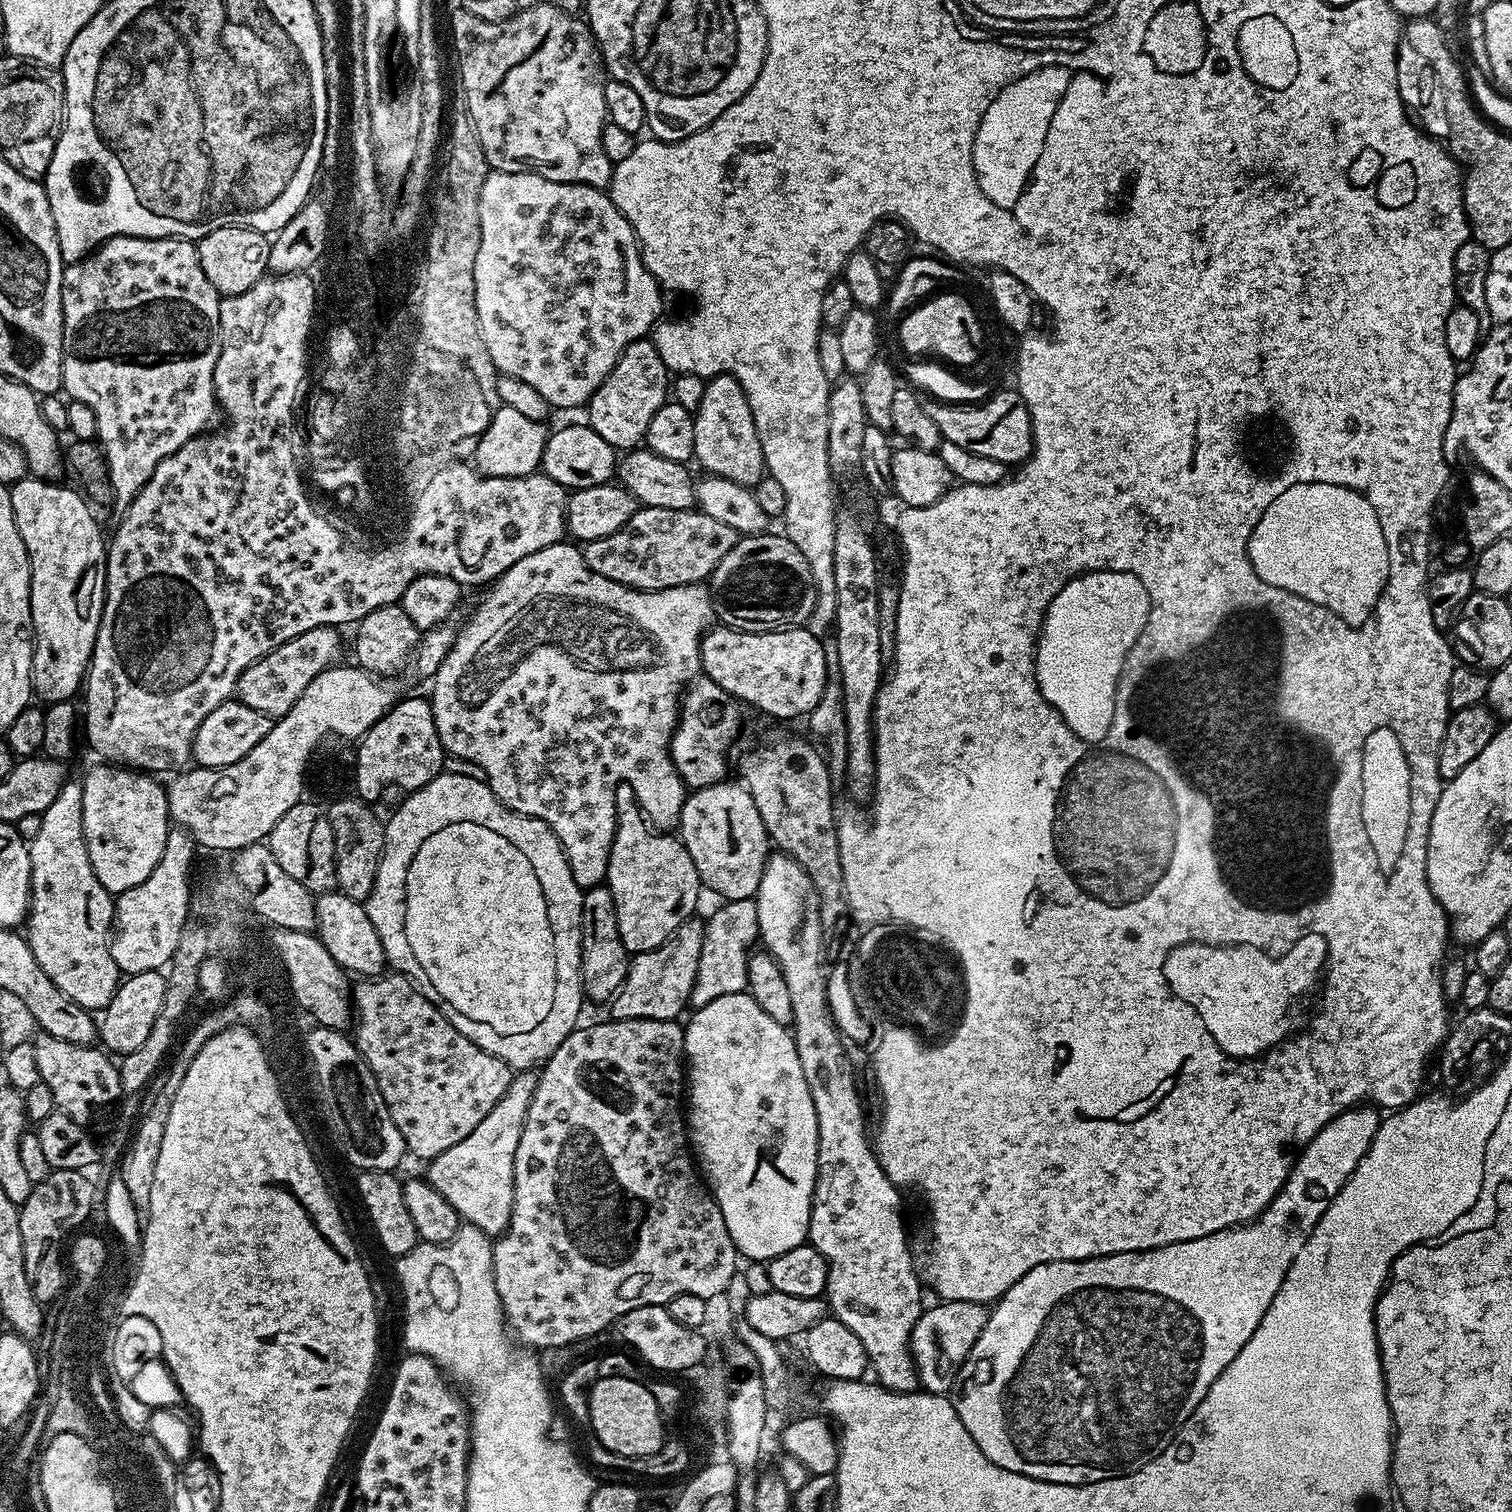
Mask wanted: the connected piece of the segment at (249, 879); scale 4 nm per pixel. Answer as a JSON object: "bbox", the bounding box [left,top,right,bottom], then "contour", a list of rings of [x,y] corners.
{"bbox":[230,842,316,932],"contour":[[[261,842],[241,848],[231,857],[230,869],[236,876],[236,883],[246,897],[247,907],[252,907],[256,916],[261,916],[272,928],[289,928],[299,932],[312,932],[316,928],[316,902],[314,893],[302,882],[297,882],[278,866],[267,843]]]}

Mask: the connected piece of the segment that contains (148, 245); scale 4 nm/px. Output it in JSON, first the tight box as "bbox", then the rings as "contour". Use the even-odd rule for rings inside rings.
{"bbox":[62,236,221,506],"contour":[[[116,236],[113,240],[105,240],[94,252],[89,252],[78,262],[67,265],[62,274],[62,306],[64,307],[64,383],[63,391],[71,399],[86,402],[90,410],[94,410],[94,418],[98,421],[96,440],[107,464],[107,487],[111,499],[116,499],[120,506],[127,506],[146,486],[150,474],[170,454],[174,454],[186,442],[198,435],[207,433],[213,427],[212,419],[218,416],[216,391],[214,390],[214,366],[220,353],[220,302],[221,295],[202,271],[202,262],[196,253],[196,244],[183,238],[165,238],[151,240],[141,236]]]}

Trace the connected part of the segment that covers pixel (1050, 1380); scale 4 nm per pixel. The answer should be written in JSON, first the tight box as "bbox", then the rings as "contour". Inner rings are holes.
{"bbox":[954,1106,1382,1484],"contour":[[[1357,1106],[1348,1108],[1338,1114],[1303,1148],[1299,1149],[1293,1166],[1288,1172],[1288,1180],[1280,1188],[1280,1192],[1266,1206],[1266,1210],[1255,1220],[1249,1220],[1235,1228],[1227,1228],[1202,1238],[1194,1238],[1186,1242],[1174,1242],[1161,1248],[1151,1248],[1145,1252],[1123,1252],[1109,1256],[1095,1256],[1089,1260],[1059,1260],[1042,1266],[1034,1266],[1030,1274],[1018,1278],[1006,1294],[995,1301],[989,1311],[988,1321],[978,1334],[978,1342],[970,1350],[967,1360],[960,1368],[958,1391],[954,1396],[956,1413],[962,1418],[962,1426],[970,1430],[970,1438],[978,1442],[978,1450],[990,1458],[998,1466],[1006,1470],[1014,1470],[1018,1474],[1026,1474],[1035,1480],[1045,1480],[1055,1484],[1089,1484],[1115,1476],[1125,1476],[1137,1472],[1146,1462],[1158,1458],[1166,1446],[1176,1437],[1176,1431],[1184,1425],[1186,1418],[1200,1405],[1200,1399],[1214,1386],[1218,1374],[1238,1358],[1238,1350],[1250,1342],[1254,1330],[1258,1330],[1258,1322],[1270,1310],[1270,1302],[1274,1302],[1274,1294],[1282,1286],[1294,1258],[1298,1258],[1298,1250],[1306,1246],[1308,1236],[1320,1220],[1328,1204],[1340,1192],[1340,1188],[1354,1174],[1358,1162],[1370,1150],[1374,1142],[1374,1134],[1378,1134],[1382,1116],[1375,1107]]]}

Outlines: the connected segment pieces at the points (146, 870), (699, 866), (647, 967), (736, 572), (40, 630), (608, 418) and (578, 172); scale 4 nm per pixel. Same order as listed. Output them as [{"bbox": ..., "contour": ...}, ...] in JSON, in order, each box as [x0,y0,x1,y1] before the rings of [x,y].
[{"bbox":[82,762,170,894],"contour":[[[108,762],[97,763],[97,768],[82,776],[84,793],[82,794],[82,822],[84,837],[90,854],[90,866],[98,874],[98,882],[106,890],[119,894],[138,886],[150,878],[151,872],[158,866],[166,850],[166,840],[170,829],[168,815],[168,794],[163,783],[159,784],[155,775],[143,770],[133,770],[127,766],[113,766]]]},{"bbox":[678,778,770,900],"contour":[[[725,778],[719,784],[711,784],[705,788],[689,791],[684,798],[680,811],[678,839],[684,845],[694,866],[700,875],[700,883],[718,895],[729,900],[751,900],[758,890],[758,882],[762,882],[764,863],[770,855],[768,831],[762,822],[762,814],[758,814],[758,806],[754,806],[754,798],[748,793],[743,783],[736,784],[731,778]]]},{"bbox":[610,918,705,1020],"contour":[[[689,918],[674,930],[674,934],[662,946],[649,952],[637,952],[628,961],[628,973],[622,986],[610,1001],[611,1019],[614,1020],[676,1020],[679,1012],[689,1007],[694,990],[694,982],[698,978],[698,958],[702,958],[702,938],[705,921]]]},{"bbox":[710,531,816,632],"contour":[[[766,531],[761,532],[758,536],[740,536],[733,548],[726,554],[726,558],[722,558],[722,562],[718,562],[718,566],[712,572],[710,577],[712,610],[715,619],[723,627],[737,628],[743,632],[777,632],[780,628],[799,628],[807,625],[812,611],[815,610],[816,588],[814,586],[814,574],[810,574],[810,566],[806,563],[806,558],[802,558],[802,550],[798,550],[798,546],[794,546],[794,542],[790,542],[788,537],[783,534],[772,535],[771,531]]]},{"bbox":[8,478,108,705],"contour":[[[25,478],[18,483],[11,485],[8,489],[10,494],[10,506],[14,510],[14,522],[18,526],[18,534],[22,534],[22,542],[26,546],[26,554],[30,562],[32,571],[32,581],[30,582],[30,602],[32,603],[32,631],[34,633],[34,643],[32,645],[32,690],[37,697],[44,699],[45,705],[57,704],[63,700],[72,700],[81,691],[88,675],[88,664],[92,661],[92,651],[94,642],[98,638],[98,626],[102,618],[104,609],[104,591],[108,581],[108,544],[106,543],[106,532],[100,529],[100,524],[96,521],[93,505],[81,493],[76,493],[72,488],[63,488],[48,478]]]},{"bbox":[586,339,670,450],"contour":[[[651,339],[630,342],[618,358],[618,362],[607,369],[602,386],[586,405],[586,423],[610,446],[617,450],[631,450],[644,444],[644,435],[650,426],[650,418],[658,414],[670,396],[670,373],[658,354]]]},{"bbox":[452,2,614,190],"contour":[[[538,2],[529,8],[519,9],[515,16],[502,22],[486,22],[474,14],[456,10],[452,16],[452,40],[456,43],[456,56],[460,59],[460,84],[464,87],[464,100],[468,103],[466,111],[476,128],[478,142],[486,154],[489,169],[498,172],[533,172],[542,178],[550,178],[550,182],[585,184],[601,190],[611,185],[614,165],[610,158],[606,158],[606,150],[602,148],[602,130],[608,120],[604,93],[604,57],[600,55],[600,45],[597,44],[591,28],[579,15],[564,13],[551,2]]]}]

